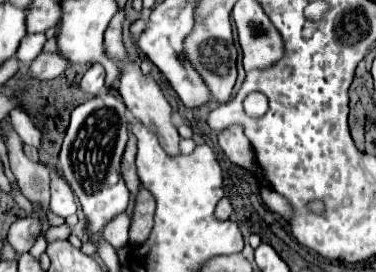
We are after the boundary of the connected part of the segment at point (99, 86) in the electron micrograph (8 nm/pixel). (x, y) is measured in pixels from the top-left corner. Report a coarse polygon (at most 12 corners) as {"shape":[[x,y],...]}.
{"shape":[[93,63],[81,79],[81,89],[99,95],[105,89],[105,71]]}

